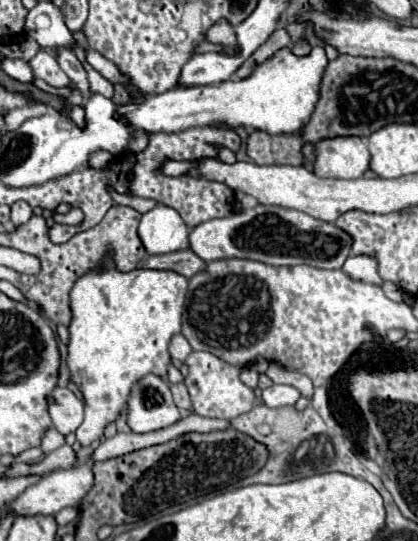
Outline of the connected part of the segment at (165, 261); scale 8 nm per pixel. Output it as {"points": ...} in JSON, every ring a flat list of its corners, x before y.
{"points":[[181,250,181,252,173,252,173,254,159,254,159,256,149,256,143,264,143,268,155,268,155,270,173,270,179,272,187,278,191,278,193,274,205,270,205,260,197,258,197,254,193,254,191,250]]}

